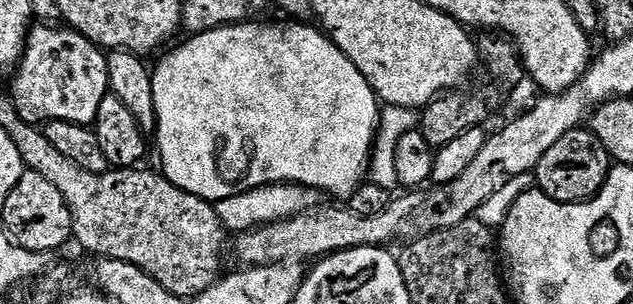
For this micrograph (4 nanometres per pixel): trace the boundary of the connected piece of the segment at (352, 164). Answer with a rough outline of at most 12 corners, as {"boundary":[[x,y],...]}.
{"boundary":[[321,28],[195,33],[152,69],[161,176],[346,199],[374,88]]}

